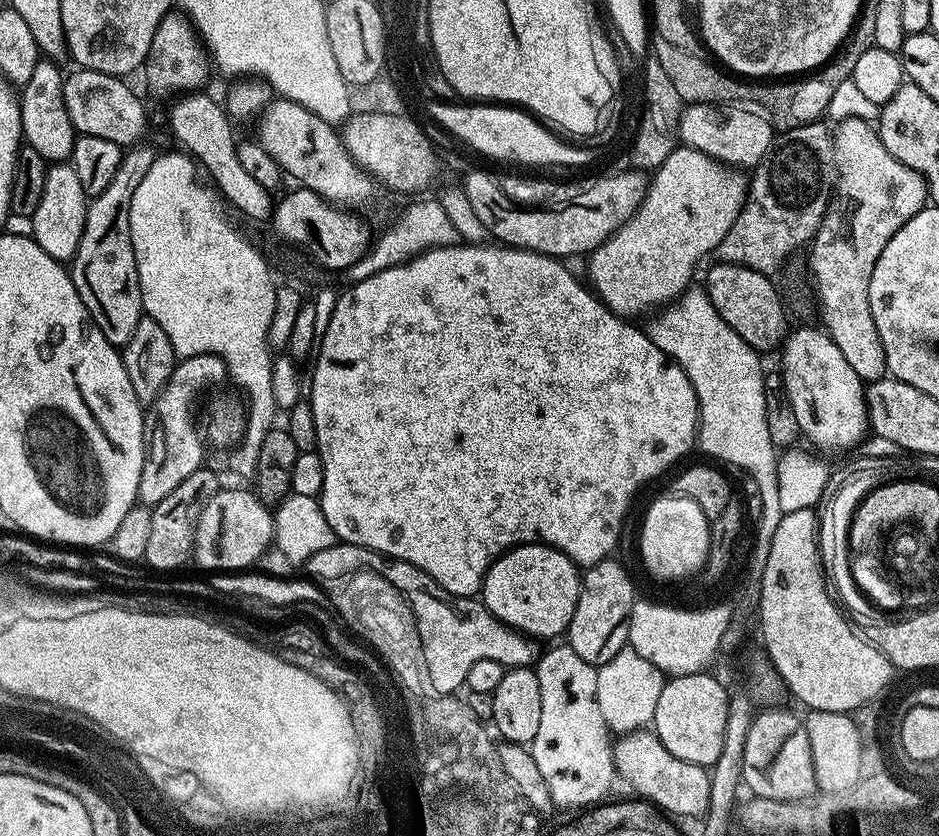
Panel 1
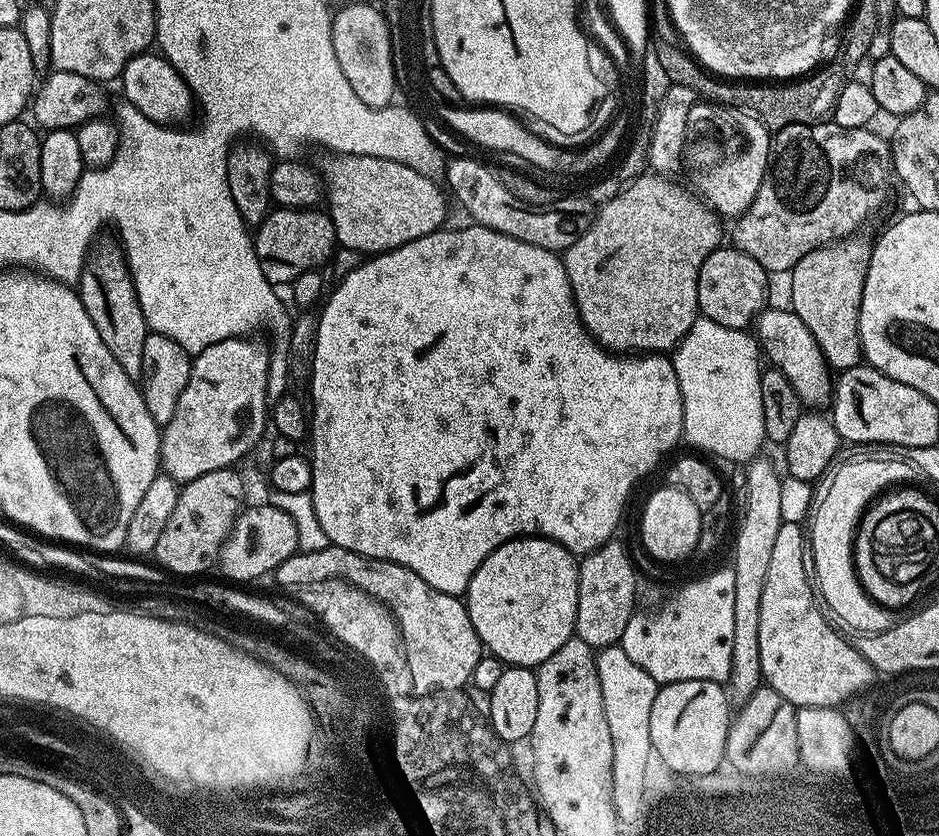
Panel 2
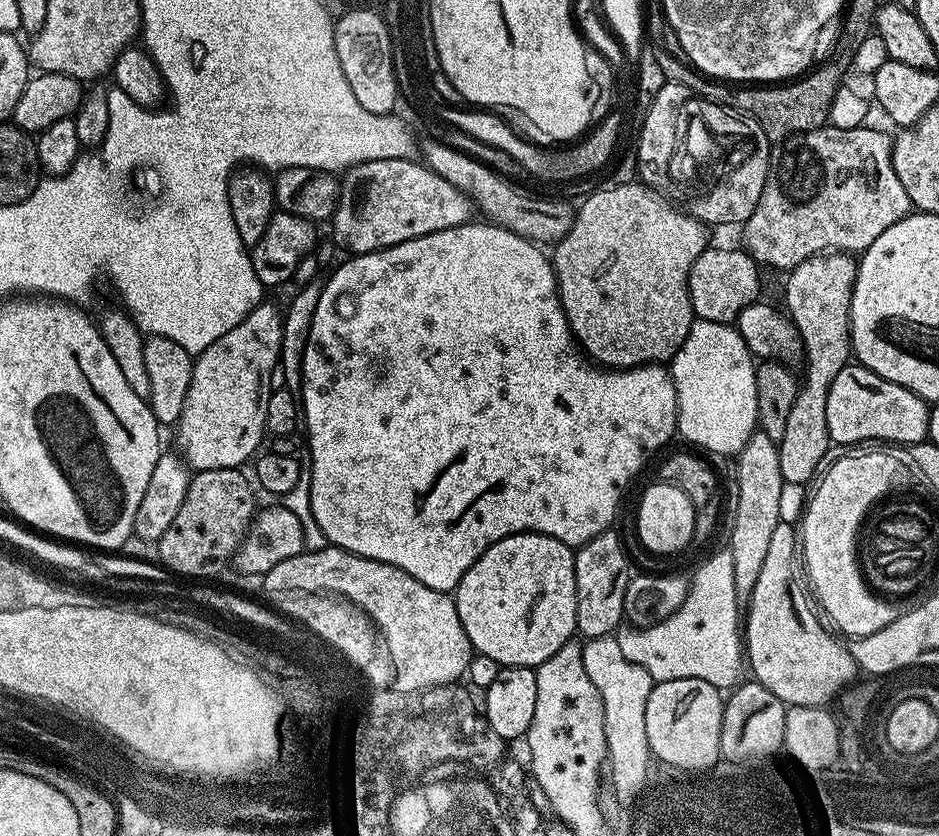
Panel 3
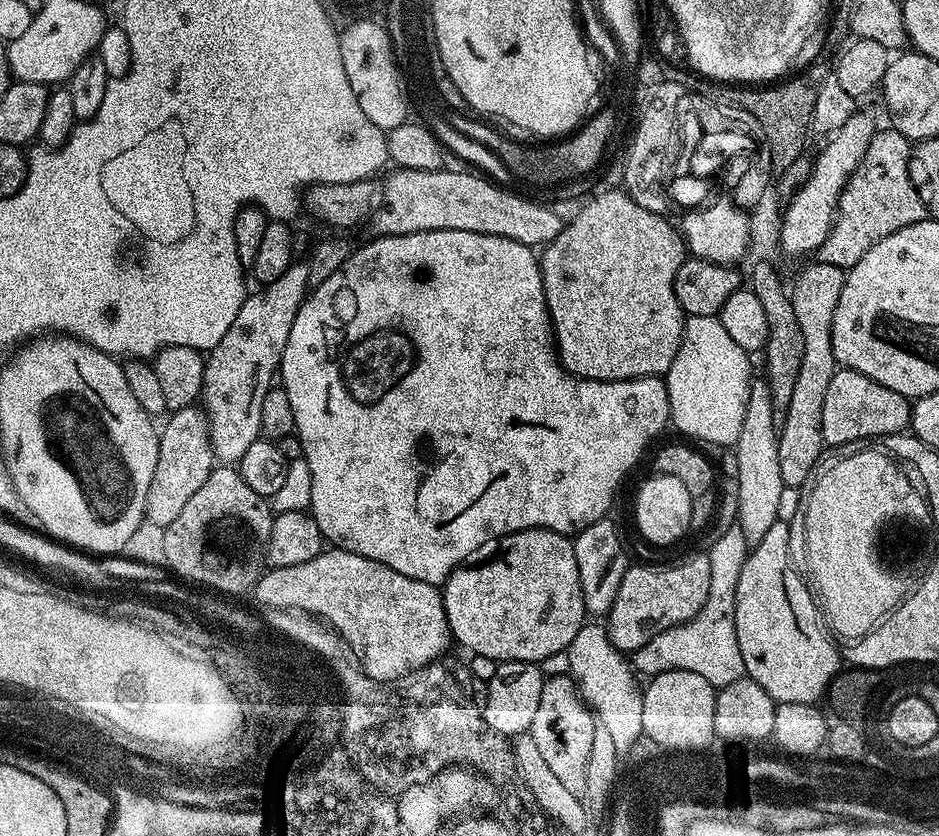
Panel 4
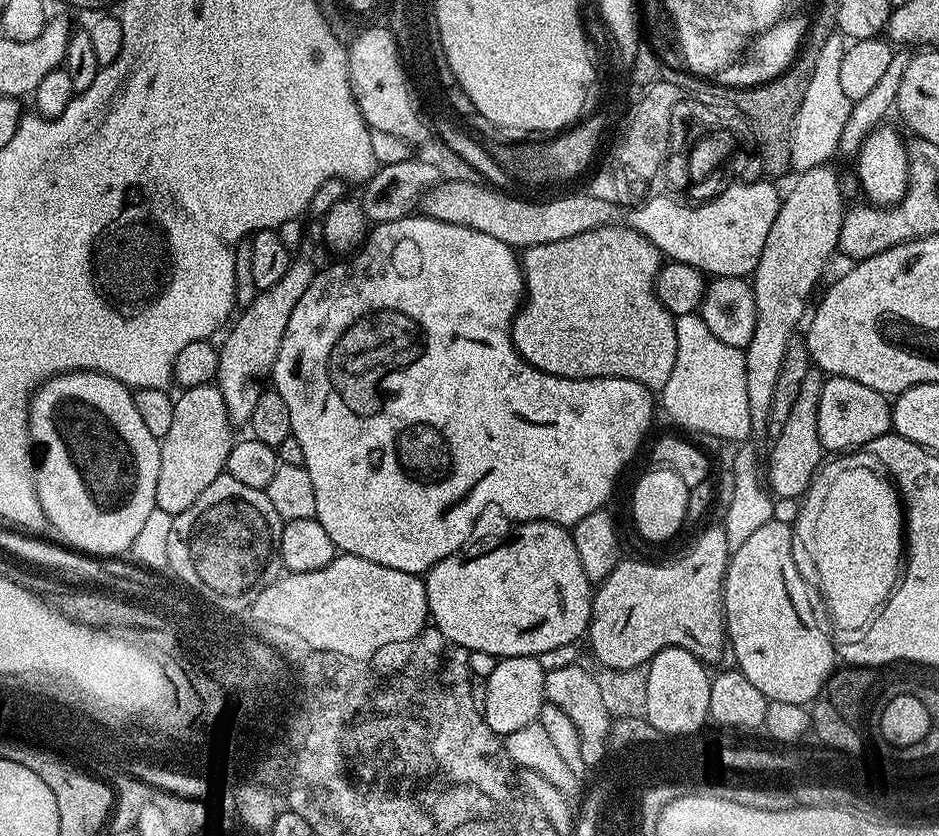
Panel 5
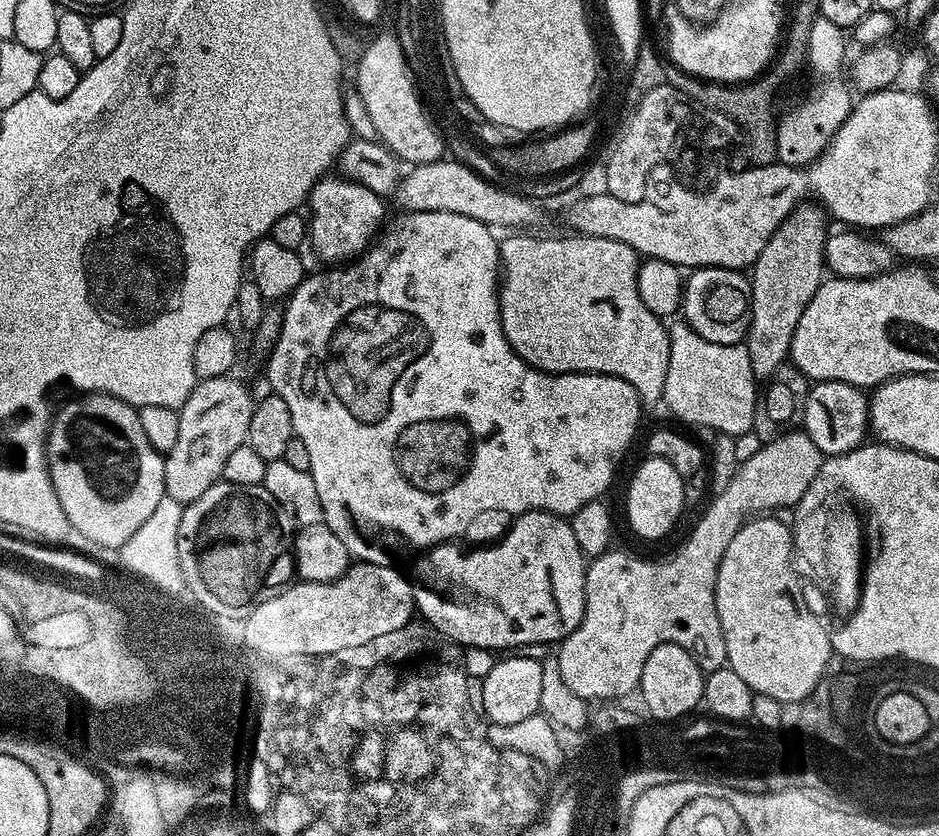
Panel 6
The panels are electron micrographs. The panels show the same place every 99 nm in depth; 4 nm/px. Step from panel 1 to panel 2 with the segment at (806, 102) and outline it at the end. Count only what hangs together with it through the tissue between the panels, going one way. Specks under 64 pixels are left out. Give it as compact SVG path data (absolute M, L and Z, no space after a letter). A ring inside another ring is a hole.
M868 8L868 12L860 12L860 16L852 12L846 24L847 28L848 33L844 36L844 49L841 50L840 57L833 64L825 63L823 67L811 74L787 81L790 90L778 90L778 82L749 84L733 82L731 79L710 74L699 60L689 55L679 43L671 40L660 40L656 48L658 59L662 62L662 67L673 85L688 87L697 97L705 96L703 99L713 105L731 106L730 104L733 104L736 107L733 109L747 110L756 116L770 133L775 134L791 124L815 124L823 121L838 102L838 94L852 74L848 72L854 71L863 60L869 59L870 42L874 42L875 32L882 28L881 20L872 20L872 8Z

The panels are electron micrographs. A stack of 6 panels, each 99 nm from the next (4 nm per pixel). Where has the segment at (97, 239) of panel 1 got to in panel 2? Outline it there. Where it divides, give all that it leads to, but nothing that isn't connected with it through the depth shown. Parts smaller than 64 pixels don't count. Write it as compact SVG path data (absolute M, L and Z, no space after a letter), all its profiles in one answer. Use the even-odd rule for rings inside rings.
M114 240L94 244L89 247L86 265L78 281L80 298L110 354L117 359L122 370L136 380L141 374L142 345L148 327L142 314L141 304L138 302L127 257Z

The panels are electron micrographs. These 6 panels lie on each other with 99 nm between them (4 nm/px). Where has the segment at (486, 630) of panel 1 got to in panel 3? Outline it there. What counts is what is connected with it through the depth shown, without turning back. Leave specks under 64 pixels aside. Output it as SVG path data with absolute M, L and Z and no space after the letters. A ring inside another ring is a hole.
M359 556L356 560L356 570L352 572L356 586L350 584L350 592L354 590L363 607L368 608L380 622L396 658L399 678L405 685L405 691L419 692L422 688L432 688L436 684L455 684L467 673L474 649L470 638L466 638L466 630L462 630L462 618L458 618L455 599L449 593L430 590L430 586L406 574L406 570L370 558L364 558L364 562L360 562Z

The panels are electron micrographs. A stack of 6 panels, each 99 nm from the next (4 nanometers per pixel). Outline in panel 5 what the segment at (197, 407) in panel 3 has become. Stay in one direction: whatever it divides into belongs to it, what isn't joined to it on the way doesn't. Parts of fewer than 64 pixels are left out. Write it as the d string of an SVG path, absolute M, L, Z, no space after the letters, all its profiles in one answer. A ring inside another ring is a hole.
M303 256L293 259L286 274L282 274L281 281L274 282L272 288L258 292L253 304L243 309L239 313L240 317L239 315L235 317L236 325L234 320L231 327L227 329L229 332L224 345L222 343L219 345L220 361L215 383L226 402L228 417L233 425L247 425L251 421L254 405L266 390L266 381L271 377L272 367L278 358L278 350L282 346L282 334L286 334L286 322L290 322L290 314L294 314L294 306L302 302L302 294L306 294L306 290L310 290L310 282L314 282L317 269L312 268L310 257Z

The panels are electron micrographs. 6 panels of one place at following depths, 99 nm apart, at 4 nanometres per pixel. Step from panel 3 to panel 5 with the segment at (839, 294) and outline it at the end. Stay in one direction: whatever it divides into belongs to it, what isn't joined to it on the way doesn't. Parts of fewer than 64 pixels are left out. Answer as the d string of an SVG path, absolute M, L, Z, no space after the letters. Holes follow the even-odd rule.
M808 371L802 382L802 390L798 392L798 399L790 410L790 418L786 418L786 426L782 426L782 434L771 441L772 453L768 456L766 484L777 497L803 497L818 475L816 467L820 459L826 456L826 450L818 438L818 398L822 394L824 381L825 377L819 371Z

